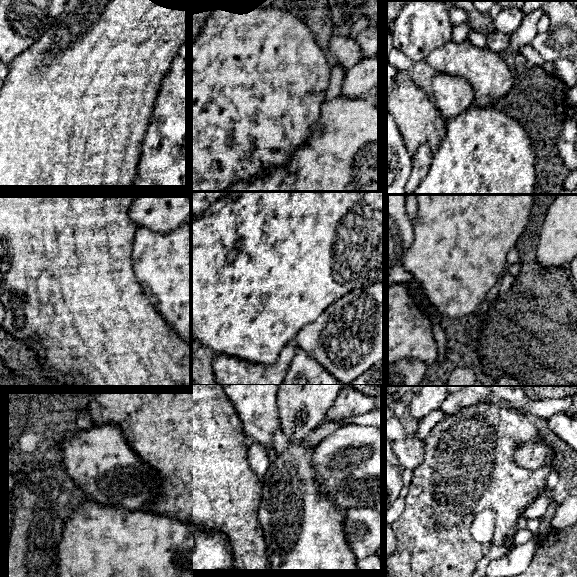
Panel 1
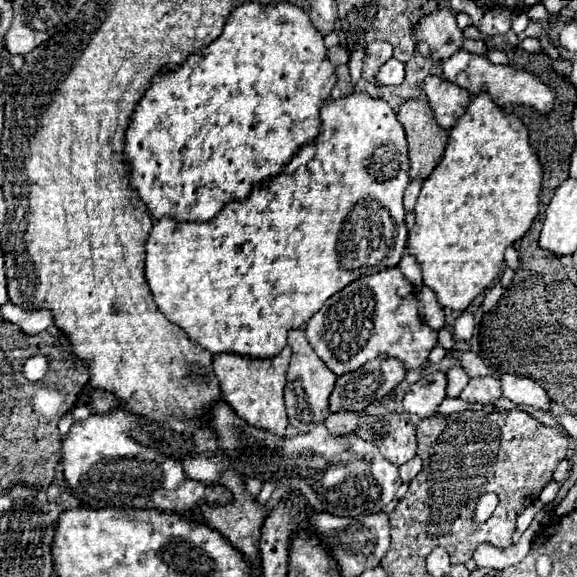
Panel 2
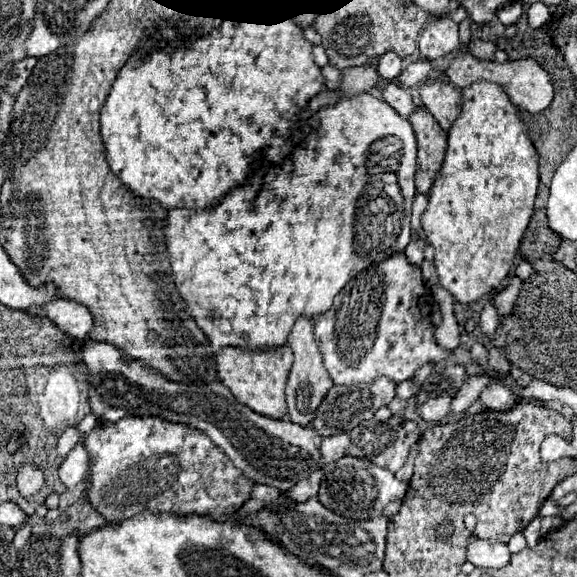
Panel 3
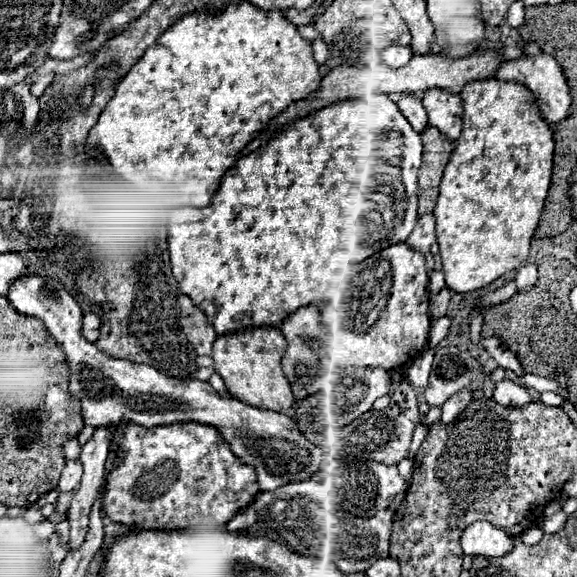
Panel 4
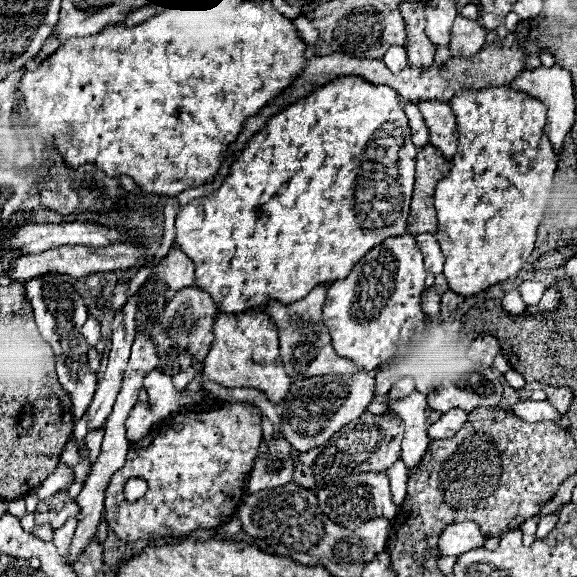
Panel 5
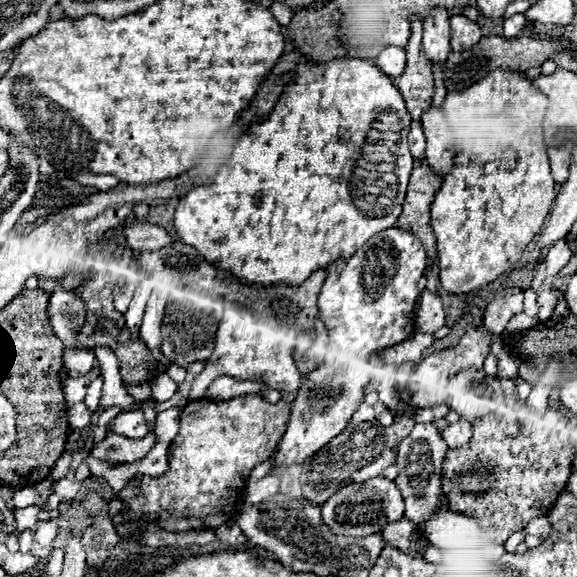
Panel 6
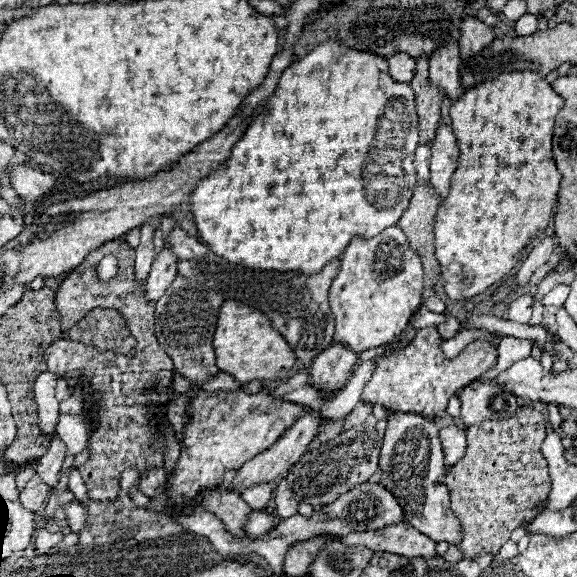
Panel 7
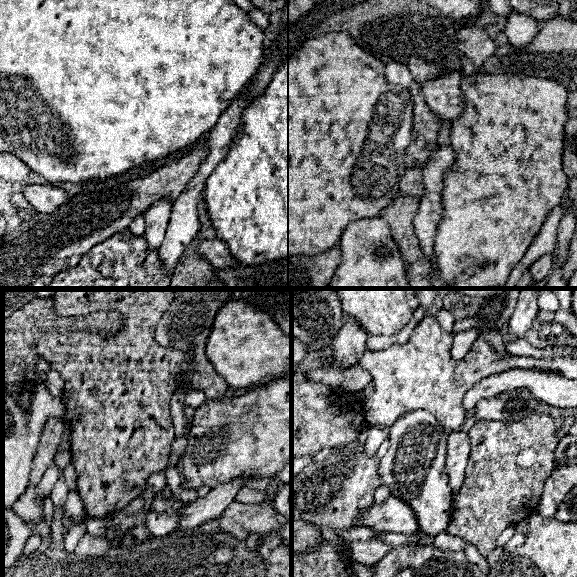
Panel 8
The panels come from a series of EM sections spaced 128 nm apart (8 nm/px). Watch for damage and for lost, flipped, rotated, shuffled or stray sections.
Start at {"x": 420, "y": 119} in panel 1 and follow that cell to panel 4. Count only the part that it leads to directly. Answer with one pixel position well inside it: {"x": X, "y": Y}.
{"x": 437, "y": 149}

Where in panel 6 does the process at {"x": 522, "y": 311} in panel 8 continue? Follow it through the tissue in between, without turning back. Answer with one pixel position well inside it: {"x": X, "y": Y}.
{"x": 571, "y": 201}

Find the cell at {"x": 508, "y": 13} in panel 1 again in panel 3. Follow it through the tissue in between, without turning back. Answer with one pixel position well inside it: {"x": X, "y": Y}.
{"x": 512, "y": 11}

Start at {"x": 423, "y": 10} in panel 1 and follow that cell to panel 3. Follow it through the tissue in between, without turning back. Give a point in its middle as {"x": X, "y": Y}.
{"x": 441, "y": 39}

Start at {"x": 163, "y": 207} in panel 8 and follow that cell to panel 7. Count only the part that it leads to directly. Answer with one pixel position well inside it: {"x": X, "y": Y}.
{"x": 144, "y": 263}

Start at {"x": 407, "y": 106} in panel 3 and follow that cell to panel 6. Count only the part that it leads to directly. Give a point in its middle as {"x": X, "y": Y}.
{"x": 417, "y": 142}

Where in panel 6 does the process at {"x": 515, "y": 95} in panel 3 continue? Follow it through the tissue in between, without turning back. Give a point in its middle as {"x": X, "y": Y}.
{"x": 569, "y": 104}

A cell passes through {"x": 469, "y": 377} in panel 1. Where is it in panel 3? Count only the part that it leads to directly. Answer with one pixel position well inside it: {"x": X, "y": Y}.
{"x": 470, "y": 392}

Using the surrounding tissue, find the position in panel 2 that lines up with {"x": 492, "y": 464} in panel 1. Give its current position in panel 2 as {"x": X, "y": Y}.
{"x": 488, "y": 461}

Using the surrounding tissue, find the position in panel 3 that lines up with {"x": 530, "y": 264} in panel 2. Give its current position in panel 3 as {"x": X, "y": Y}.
{"x": 534, "y": 260}

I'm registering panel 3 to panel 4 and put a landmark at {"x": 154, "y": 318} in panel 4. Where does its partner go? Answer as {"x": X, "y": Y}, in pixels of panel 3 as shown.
{"x": 160, "y": 316}

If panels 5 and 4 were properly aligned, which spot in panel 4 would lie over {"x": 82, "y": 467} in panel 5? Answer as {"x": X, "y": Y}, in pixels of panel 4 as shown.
{"x": 87, "y": 471}

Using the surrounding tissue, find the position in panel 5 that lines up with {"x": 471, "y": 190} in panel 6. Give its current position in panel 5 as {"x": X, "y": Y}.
{"x": 477, "y": 192}

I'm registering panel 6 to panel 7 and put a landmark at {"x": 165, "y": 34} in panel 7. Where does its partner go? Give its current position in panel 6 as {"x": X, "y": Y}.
{"x": 159, "y": 32}

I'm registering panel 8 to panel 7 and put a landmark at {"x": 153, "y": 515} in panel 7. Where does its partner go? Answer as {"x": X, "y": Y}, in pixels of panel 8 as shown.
{"x": 149, "y": 520}

